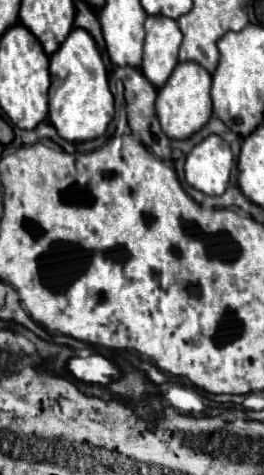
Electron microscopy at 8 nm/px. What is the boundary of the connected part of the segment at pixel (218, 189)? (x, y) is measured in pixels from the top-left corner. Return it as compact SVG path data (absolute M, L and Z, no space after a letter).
M210 134L186 156L186 182L208 196L220 196L228 186L232 164L230 146L220 136Z

